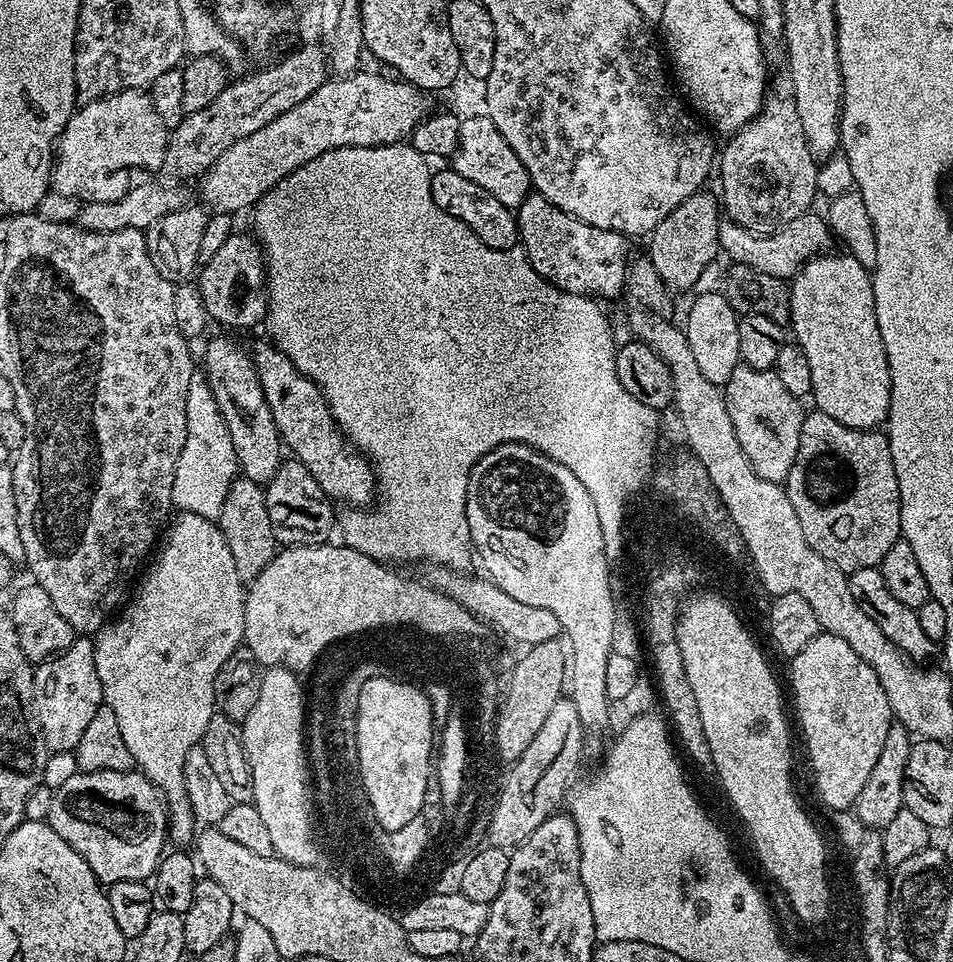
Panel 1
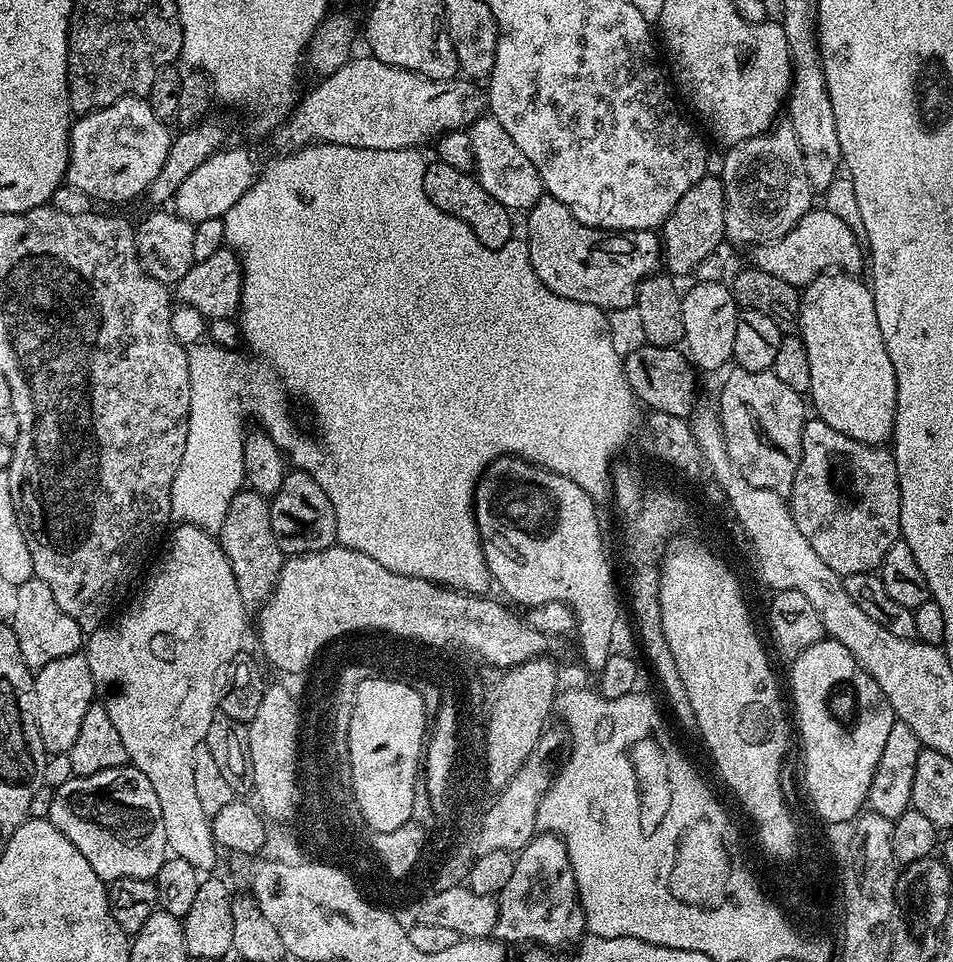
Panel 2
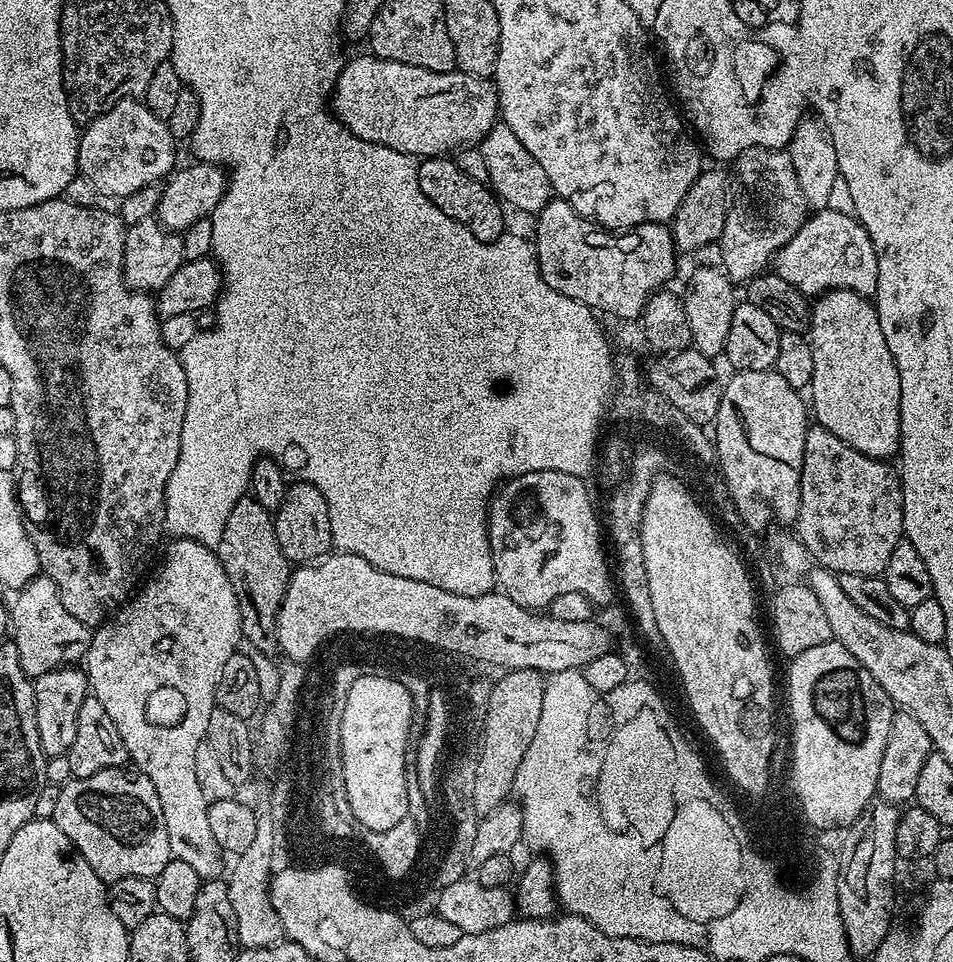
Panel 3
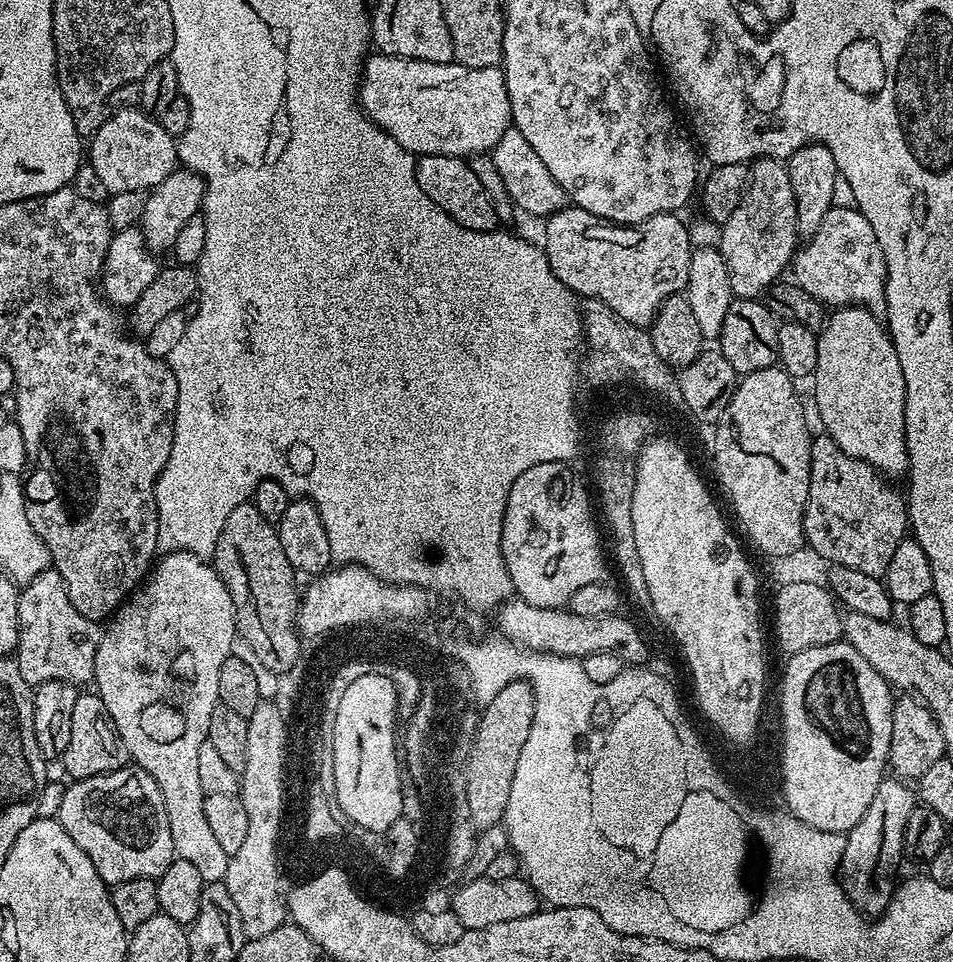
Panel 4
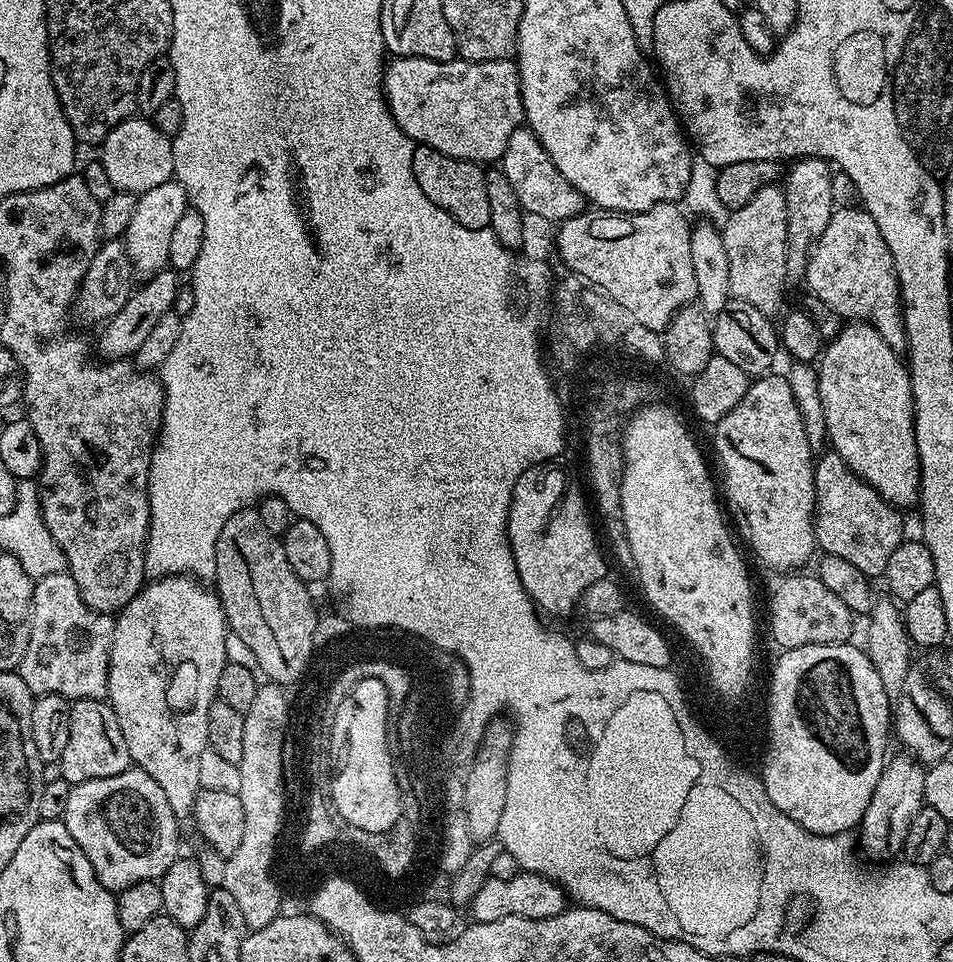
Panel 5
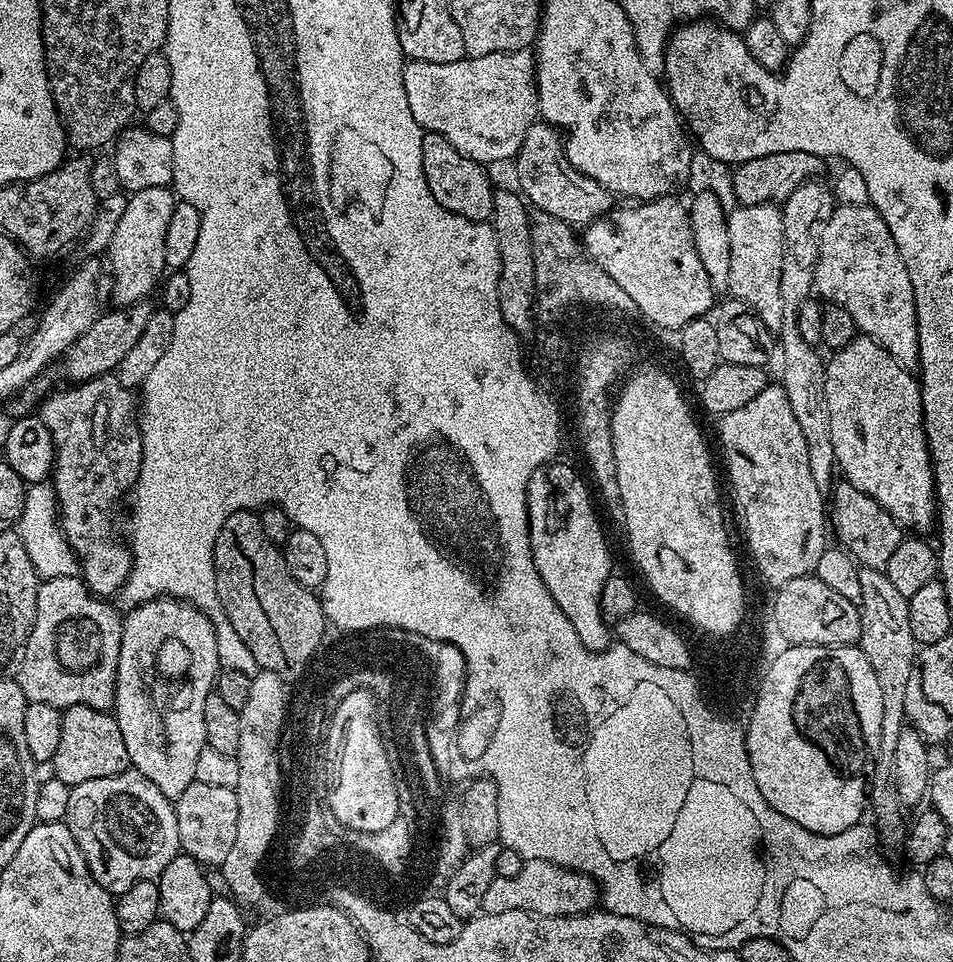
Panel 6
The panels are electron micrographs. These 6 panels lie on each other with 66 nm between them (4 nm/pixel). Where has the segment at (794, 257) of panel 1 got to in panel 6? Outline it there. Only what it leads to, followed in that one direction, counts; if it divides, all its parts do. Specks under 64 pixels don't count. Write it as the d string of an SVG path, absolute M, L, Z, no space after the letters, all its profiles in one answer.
M869 203L837 207L830 222L822 230L818 266L814 270L814 278L815 291L819 299L828 304L841 304L846 314L854 318L857 329L874 342L878 342L878 346L882 346L882 350L886 350L890 358L894 358L894 362L909 370L919 365L914 286L910 286L910 274L906 270L906 262L902 262L902 254L898 254L898 246L894 246L894 238L876 208Z

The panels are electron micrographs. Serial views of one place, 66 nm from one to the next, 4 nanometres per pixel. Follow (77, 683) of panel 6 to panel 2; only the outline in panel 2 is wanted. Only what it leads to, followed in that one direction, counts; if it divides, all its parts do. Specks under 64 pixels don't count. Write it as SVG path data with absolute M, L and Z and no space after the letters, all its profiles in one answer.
M33 578L15 585L14 592L16 605L12 608L10 623L18 638L18 650L22 650L22 658L29 668L41 668L46 662L54 662L54 658L66 658L66 654L74 654L85 647L84 629L70 618L70 614L62 614L62 606L54 602L54 594L50 594L46 582Z

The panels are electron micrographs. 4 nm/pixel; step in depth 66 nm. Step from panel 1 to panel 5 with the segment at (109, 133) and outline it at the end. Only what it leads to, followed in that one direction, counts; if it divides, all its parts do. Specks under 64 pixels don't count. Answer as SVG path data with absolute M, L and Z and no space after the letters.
M129 118L114 126L99 152L98 159L106 168L107 177L114 188L121 192L139 194L146 190L154 190L154 186L162 186L162 182L173 179L172 137L162 134L162 130L155 128L151 119Z

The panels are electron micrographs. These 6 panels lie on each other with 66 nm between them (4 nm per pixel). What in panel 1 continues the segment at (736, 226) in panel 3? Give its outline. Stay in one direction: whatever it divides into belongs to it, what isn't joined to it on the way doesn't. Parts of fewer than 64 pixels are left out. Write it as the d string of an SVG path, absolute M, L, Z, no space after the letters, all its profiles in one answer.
M783 82L771 89L764 97L764 104L760 107L760 113L752 119L744 128L739 128L737 132L731 133L728 145L724 148L724 153L718 156L718 172L720 168L720 188L724 191L722 195L722 208L726 213L727 219L734 221L738 226L742 226L747 232L751 232L758 236L773 235L779 228L784 228L790 222L794 222L794 218L798 218L804 212L809 211L813 207L812 199L818 196L816 187L816 173L818 162L810 154L810 146L806 146L806 134L802 134L802 121L798 118L798 106L794 106L794 98L792 97L791 83Z

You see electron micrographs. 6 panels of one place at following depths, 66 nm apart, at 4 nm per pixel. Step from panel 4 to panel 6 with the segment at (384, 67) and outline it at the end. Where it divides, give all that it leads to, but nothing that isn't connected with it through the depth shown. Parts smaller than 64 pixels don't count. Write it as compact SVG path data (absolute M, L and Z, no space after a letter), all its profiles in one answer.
M527 48L468 56L449 64L408 60L404 65L404 89L410 114L420 128L425 132L437 132L458 150L458 154L466 154L466 158L485 166L493 166L499 160L511 161L518 154L526 130L537 123L540 110L536 97L536 57Z

